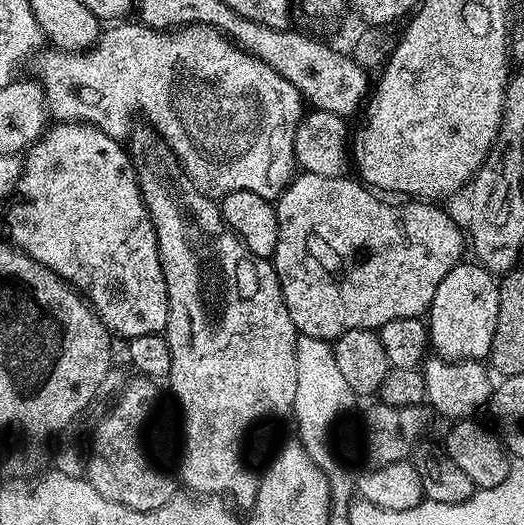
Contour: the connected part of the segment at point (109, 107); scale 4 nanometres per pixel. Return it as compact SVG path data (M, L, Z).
M119 22L102 33L95 47L87 49L86 52L61 52L58 50L47 50L38 57L39 73L37 79L43 86L43 91L47 94L47 107L50 115L59 122L82 122L91 124L97 130L109 134L109 138L120 142L126 141L133 131L131 123L135 120L135 115L140 112L147 116L146 123L157 133L160 140L164 140L171 147L173 153L179 160L189 179L195 183L196 188L202 188L208 194L222 194L233 190L253 190L253 194L261 194L261 198L272 202L278 200L280 194L291 183L297 172L295 162L295 135L297 126L303 121L305 115L305 101L302 94L273 66L261 62L255 56L250 56L243 48L238 48L232 40L222 36L216 28L204 28L202 26L191 26L186 30L179 30L172 34L167 30L149 28L142 22L127 24L131 22Z

